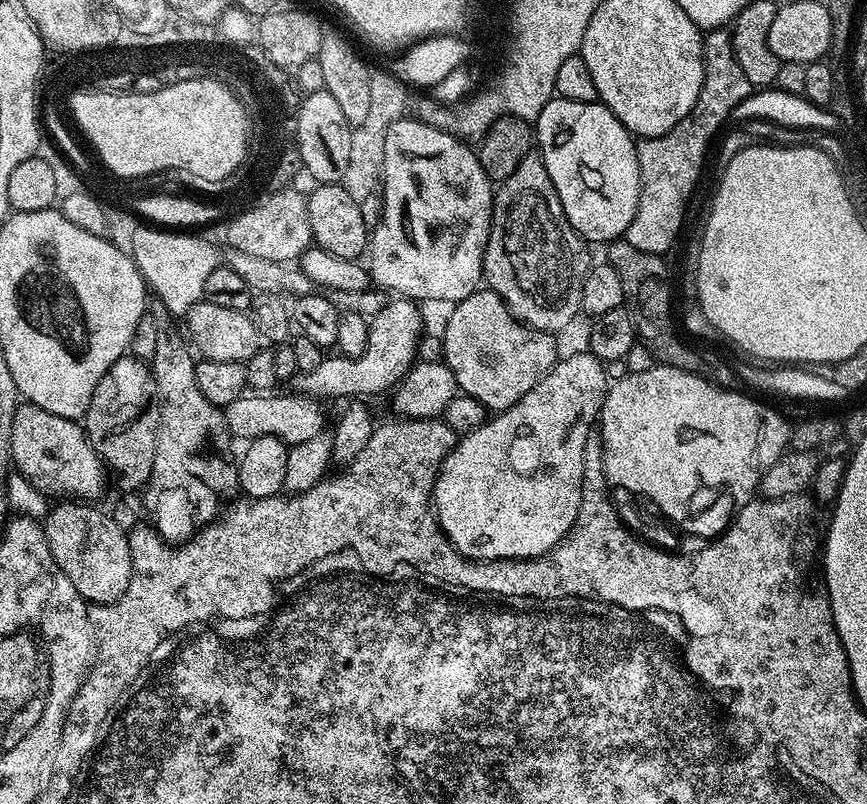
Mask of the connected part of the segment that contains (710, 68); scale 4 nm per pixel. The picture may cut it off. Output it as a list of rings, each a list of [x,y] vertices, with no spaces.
[[[724,28],[711,29],[704,36],[702,90],[698,94],[698,102],[694,102],[690,114],[686,114],[686,118],[682,118],[682,122],[678,122],[678,126],[674,126],[674,130],[670,130],[666,134],[646,136],[636,140],[636,157],[640,167],[640,197],[638,198],[638,210],[626,233],[626,239],[630,242],[630,246],[634,246],[634,250],[654,256],[664,256],[671,250],[672,243],[680,236],[680,227],[684,224],[684,211],[688,208],[688,199],[691,198],[692,191],[695,190],[696,183],[700,180],[700,171],[704,168],[704,159],[708,156],[708,147],[711,146],[716,131],[724,123],[729,123],[734,106],[738,106],[738,102],[746,99],[753,90],[754,86],[748,81],[746,74],[742,74],[742,66],[738,66],[738,62],[734,58],[731,35]]]

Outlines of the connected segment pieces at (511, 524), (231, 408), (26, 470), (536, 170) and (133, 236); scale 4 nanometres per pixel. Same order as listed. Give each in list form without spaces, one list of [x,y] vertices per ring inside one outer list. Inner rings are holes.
[[[587,350],[576,352],[573,356],[557,359],[556,365],[532,387],[529,392],[507,412],[495,413],[485,419],[472,432],[465,432],[457,439],[456,445],[448,451],[448,456],[442,462],[440,472],[436,475],[436,485],[432,487],[432,504],[436,523],[444,531],[444,537],[449,540],[467,560],[532,560],[536,556],[544,556],[551,552],[574,526],[578,518],[578,510],[582,502],[582,478],[584,477],[584,455],[586,454],[586,438],[594,430],[600,408],[604,404],[604,395],[608,392],[610,382],[604,373],[605,361],[599,360]]]
[[[243,394],[236,401],[230,402],[224,408],[224,417],[228,423],[229,433],[240,442],[247,442],[263,436],[273,436],[282,441],[283,444],[291,446],[312,440],[325,431],[325,405],[317,400],[315,396],[305,396],[303,394],[276,395]]]
[[[31,402],[21,403],[14,414],[10,446],[15,471],[44,496],[92,502],[95,496],[103,494],[106,465],[77,421],[50,414],[50,410],[42,410]]]
[[[535,151],[526,154],[526,158],[522,158],[522,162],[518,162],[518,167],[514,169],[514,174],[510,174],[510,178],[499,181],[498,187],[495,189],[492,197],[492,225],[490,226],[490,234],[486,242],[486,250],[484,251],[484,275],[487,287],[498,293],[504,300],[505,306],[510,310],[513,318],[520,321],[527,328],[537,328],[543,332],[553,334],[559,333],[559,328],[564,328],[576,315],[581,315],[582,309],[582,286],[588,277],[588,269],[590,267],[590,259],[588,260],[589,245],[577,232],[572,229],[570,222],[566,218],[566,214],[562,210],[562,202],[558,198],[558,194],[554,190],[554,182],[550,182],[550,174],[546,174],[546,166],[542,159]]]
[[[140,225],[128,236],[127,251],[136,268],[144,276],[144,283],[151,295],[164,303],[173,317],[187,317],[188,311],[205,299],[206,282],[217,268],[221,267],[222,256],[208,240],[200,236],[187,236],[184,230],[165,230],[163,227]]]

